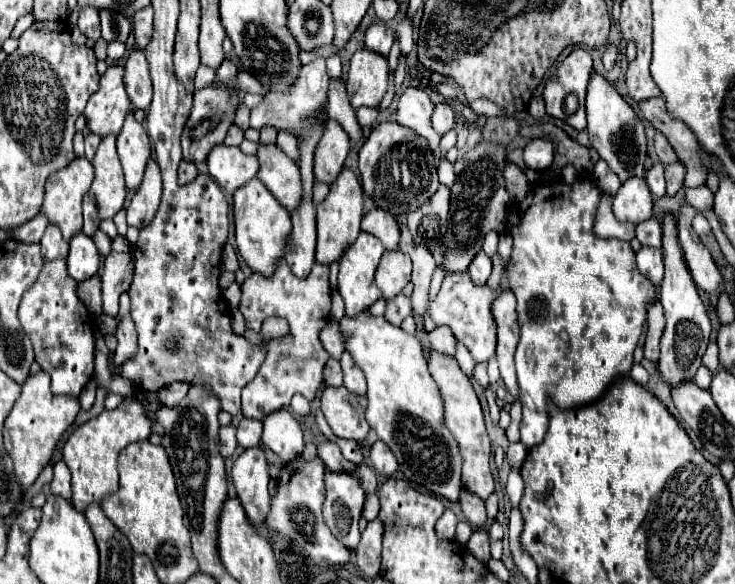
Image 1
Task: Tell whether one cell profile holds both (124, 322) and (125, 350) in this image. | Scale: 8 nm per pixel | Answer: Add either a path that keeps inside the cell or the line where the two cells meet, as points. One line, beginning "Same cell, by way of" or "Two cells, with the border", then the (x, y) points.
Same cell, by way of (128, 339)

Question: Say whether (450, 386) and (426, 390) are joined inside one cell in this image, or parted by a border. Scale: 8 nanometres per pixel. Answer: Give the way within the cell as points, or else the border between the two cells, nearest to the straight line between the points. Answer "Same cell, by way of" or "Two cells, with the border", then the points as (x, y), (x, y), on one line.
Two cells, with the border (428, 354), (429, 373), (439, 386), (443, 398), (445, 425), (459, 444), (459, 449), (464, 459), (463, 465)

